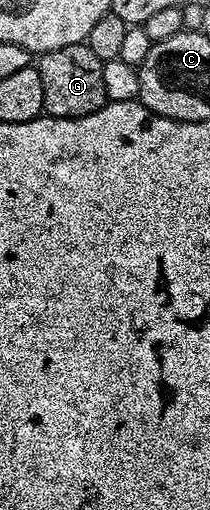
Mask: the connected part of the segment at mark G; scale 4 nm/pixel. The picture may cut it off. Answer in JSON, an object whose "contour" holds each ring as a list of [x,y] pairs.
{"contour":[[[86,42],[73,46],[61,46],[38,57],[37,67],[41,74],[43,91],[43,112],[57,118],[81,118],[93,114],[108,103],[105,81],[101,78],[103,61],[89,50]]]}

